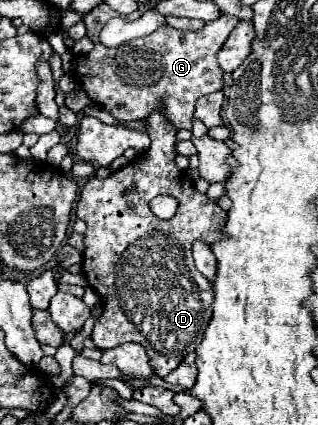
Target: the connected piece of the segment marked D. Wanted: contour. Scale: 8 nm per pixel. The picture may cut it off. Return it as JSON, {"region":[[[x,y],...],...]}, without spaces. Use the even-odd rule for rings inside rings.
{"region":[[[160,110],[152,112],[146,124],[148,136],[152,140],[150,150],[144,156],[132,160],[122,170],[112,172],[104,180],[96,176],[90,178],[80,190],[76,216],[88,224],[88,230],[84,234],[86,250],[82,272],[88,284],[100,296],[104,308],[92,330],[94,344],[100,350],[108,350],[118,346],[120,342],[138,342],[146,348],[150,356],[150,366],[154,368],[156,376],[162,378],[172,372],[180,364],[180,360],[184,360],[184,356],[194,352],[210,322],[214,300],[212,284],[196,270],[190,250],[194,240],[202,240],[206,244],[214,244],[216,240],[220,240],[220,226],[224,224],[226,212],[206,194],[194,190],[192,178],[174,164],[176,128],[164,118],[164,114]],[[158,194],[168,194],[178,200],[178,210],[170,220],[162,220],[150,210],[150,202]]]}

